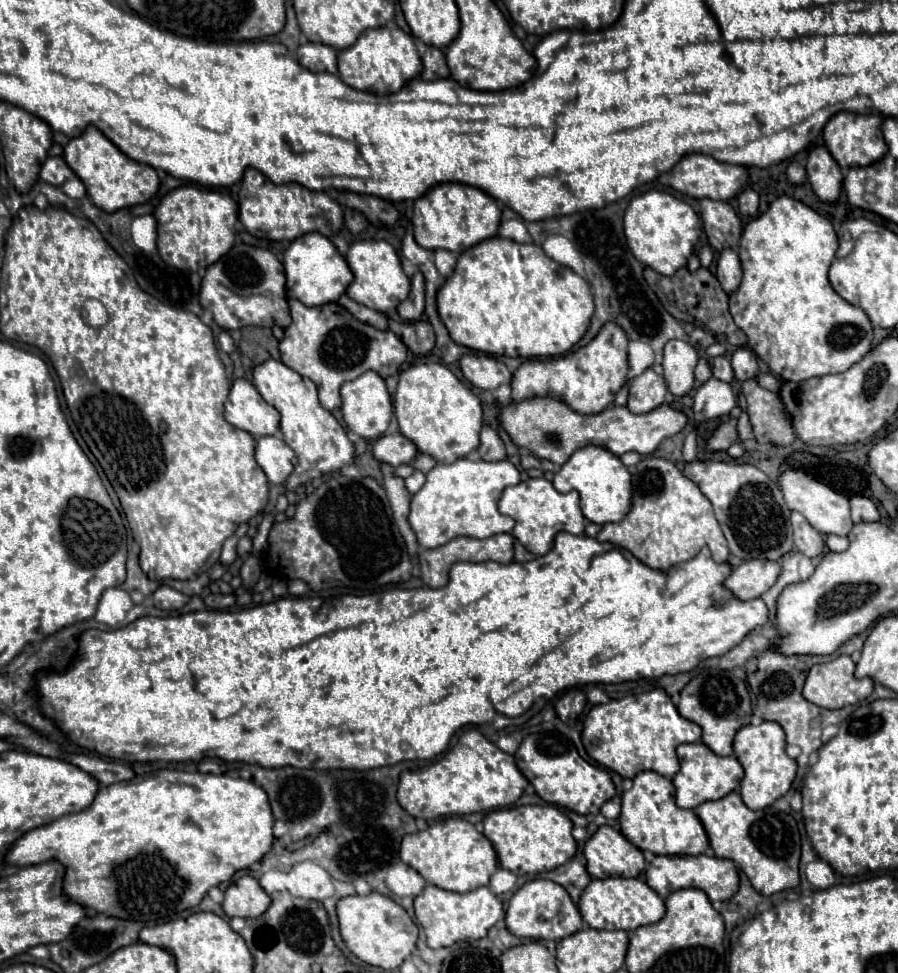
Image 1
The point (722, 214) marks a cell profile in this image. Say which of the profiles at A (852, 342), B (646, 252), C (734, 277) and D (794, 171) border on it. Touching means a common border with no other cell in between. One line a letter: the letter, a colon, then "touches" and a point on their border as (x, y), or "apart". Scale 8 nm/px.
A: touches (741, 235)
B: touches (701, 225)
C: touches (727, 247)
D: apart

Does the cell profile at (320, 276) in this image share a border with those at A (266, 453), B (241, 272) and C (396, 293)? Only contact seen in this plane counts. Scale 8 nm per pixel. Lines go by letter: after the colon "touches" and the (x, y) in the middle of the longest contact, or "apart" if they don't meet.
A: apart
B: touches (285, 277)
C: touches (352, 273)

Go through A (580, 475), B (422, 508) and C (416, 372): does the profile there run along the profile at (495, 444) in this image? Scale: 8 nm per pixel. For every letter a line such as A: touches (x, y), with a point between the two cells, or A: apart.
A: apart
B: touches (490, 461)
C: touches (479, 438)

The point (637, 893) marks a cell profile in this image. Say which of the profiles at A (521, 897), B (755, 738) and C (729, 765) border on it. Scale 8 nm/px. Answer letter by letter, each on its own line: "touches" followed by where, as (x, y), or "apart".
A: touches (580, 914)
B: apart
C: apart

